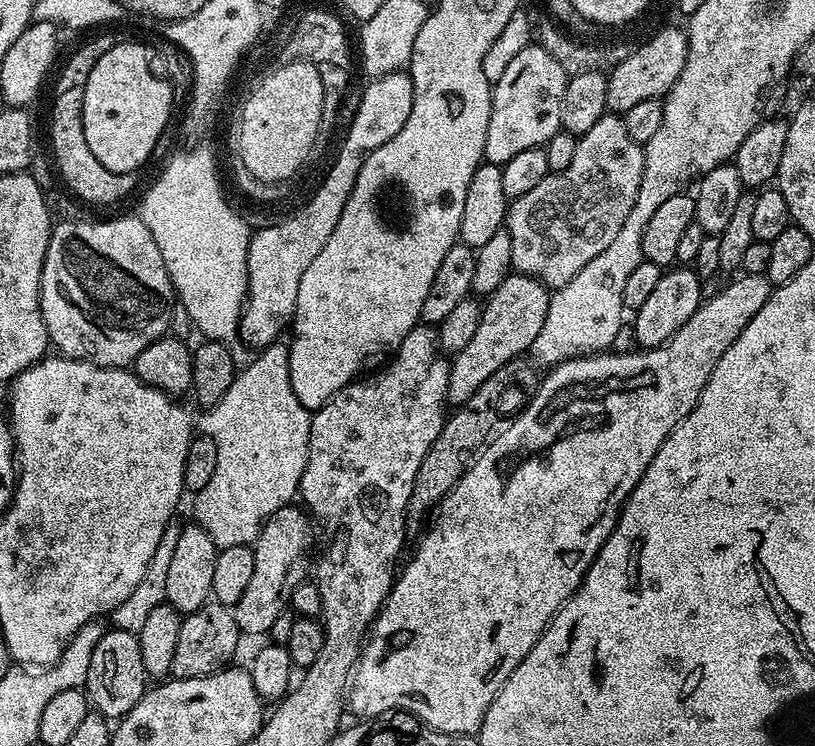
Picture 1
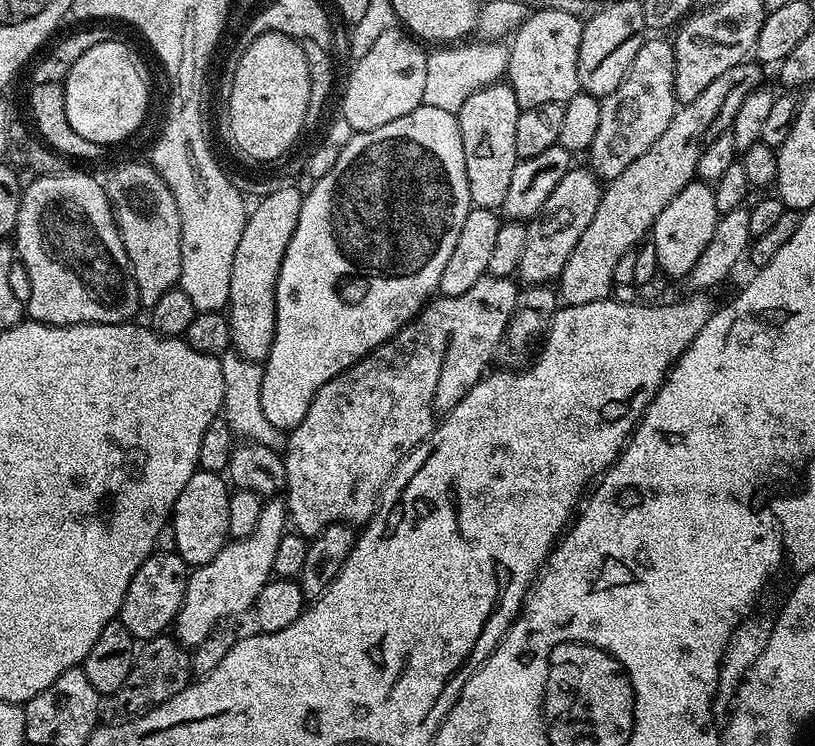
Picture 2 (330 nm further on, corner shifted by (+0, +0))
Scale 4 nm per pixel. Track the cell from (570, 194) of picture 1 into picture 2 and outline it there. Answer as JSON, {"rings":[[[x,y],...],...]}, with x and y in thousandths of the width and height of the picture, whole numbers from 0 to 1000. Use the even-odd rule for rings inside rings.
{"rings":[[[791,52],[790,60],[778,72],[771,98],[763,105],[758,121],[737,133],[739,158],[734,162],[734,180],[719,209],[737,243],[758,239],[778,212],[793,206],[807,184],[822,169],[832,135],[827,121],[827,63],[815,54]]]}

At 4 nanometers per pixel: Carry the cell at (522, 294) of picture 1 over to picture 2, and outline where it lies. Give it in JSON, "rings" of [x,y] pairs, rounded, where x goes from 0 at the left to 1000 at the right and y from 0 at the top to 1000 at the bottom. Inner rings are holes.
{"rings":[[[703,223],[703,225],[680,249],[680,260],[670,265],[665,276],[663,288],[656,291],[645,304],[645,330],[640,339],[640,351],[638,353],[637,374],[643,374],[644,382],[671,382],[674,378],[686,377],[690,362],[699,346],[699,335],[709,330],[709,319],[714,319],[714,308],[724,303],[724,292],[729,292],[729,282],[734,282],[736,259],[739,256],[737,243],[734,240],[730,229],[725,224]]]}

